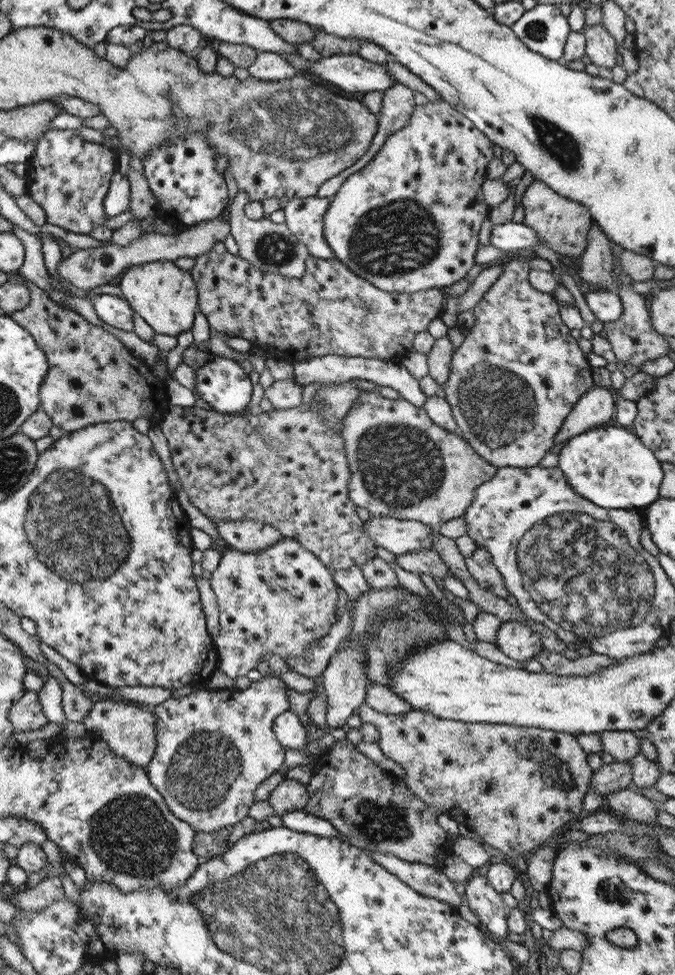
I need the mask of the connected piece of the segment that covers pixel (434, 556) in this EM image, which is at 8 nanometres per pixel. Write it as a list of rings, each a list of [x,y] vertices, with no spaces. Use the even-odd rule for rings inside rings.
[[[428,548],[417,550],[416,552],[398,554],[396,562],[398,566],[408,570],[408,572],[419,575],[426,574],[426,576],[433,577],[438,576],[438,578],[443,580],[452,573],[437,552]]]

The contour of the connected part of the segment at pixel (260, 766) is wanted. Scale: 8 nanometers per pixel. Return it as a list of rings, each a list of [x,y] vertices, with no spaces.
[[[267,674],[264,675],[261,680],[252,681],[250,686],[243,691],[232,689],[222,693],[218,690],[210,690],[203,686],[201,690],[195,688],[192,693],[182,698],[170,698],[154,706],[153,711],[157,718],[155,753],[151,758],[151,762],[145,766],[145,771],[147,772],[150,782],[164,797],[167,807],[176,818],[187,822],[190,826],[193,826],[193,829],[197,832],[212,833],[225,830],[226,826],[238,824],[243,818],[248,817],[249,808],[255,803],[255,790],[259,787],[261,782],[264,782],[266,778],[272,776],[277,770],[280,770],[280,766],[282,766],[285,761],[285,748],[278,742],[272,725],[273,720],[279,714],[286,712],[290,708],[287,688],[289,688],[288,685],[286,685],[282,679]]]

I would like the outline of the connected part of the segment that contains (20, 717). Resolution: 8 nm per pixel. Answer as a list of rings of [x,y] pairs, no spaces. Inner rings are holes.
[[[27,689],[24,696],[11,706],[9,719],[18,731],[38,730],[49,723],[39,701],[39,694]]]

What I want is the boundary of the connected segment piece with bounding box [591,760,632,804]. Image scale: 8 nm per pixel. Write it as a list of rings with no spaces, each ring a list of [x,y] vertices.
[[[614,761],[603,764],[600,769],[593,771],[591,784],[602,796],[603,804],[607,804],[607,794],[617,791],[621,786],[628,787],[631,782],[631,764],[628,761]]]

